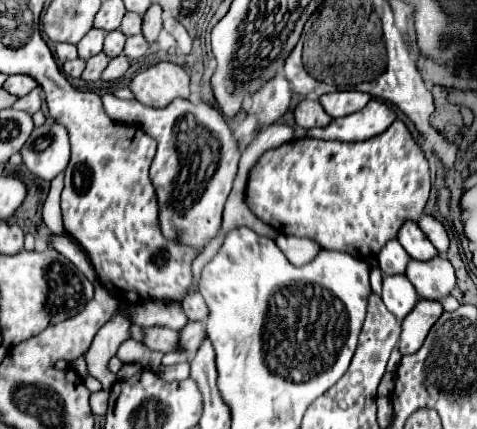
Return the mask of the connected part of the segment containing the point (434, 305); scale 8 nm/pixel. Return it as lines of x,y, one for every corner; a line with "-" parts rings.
431,299
417,301
413,311
403,319
403,331
399,339
401,355
411,355
423,345
423,339
427,337
429,329
435,325
441,313
443,313
443,305
439,301
431,301

